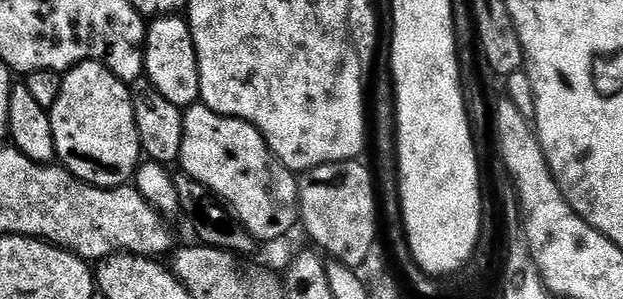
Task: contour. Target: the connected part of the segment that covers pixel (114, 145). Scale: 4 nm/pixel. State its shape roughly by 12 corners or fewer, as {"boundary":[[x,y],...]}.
{"boundary":[[101,62],[63,74],[56,159],[91,186],[141,165],[131,88]]}

